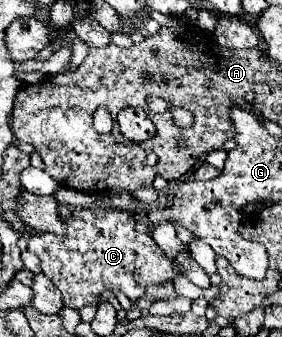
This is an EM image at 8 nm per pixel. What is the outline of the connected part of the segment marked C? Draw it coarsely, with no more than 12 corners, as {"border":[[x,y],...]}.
{"border":[[76,208],[28,250],[68,308],[128,298],[174,268],[128,210]]}

